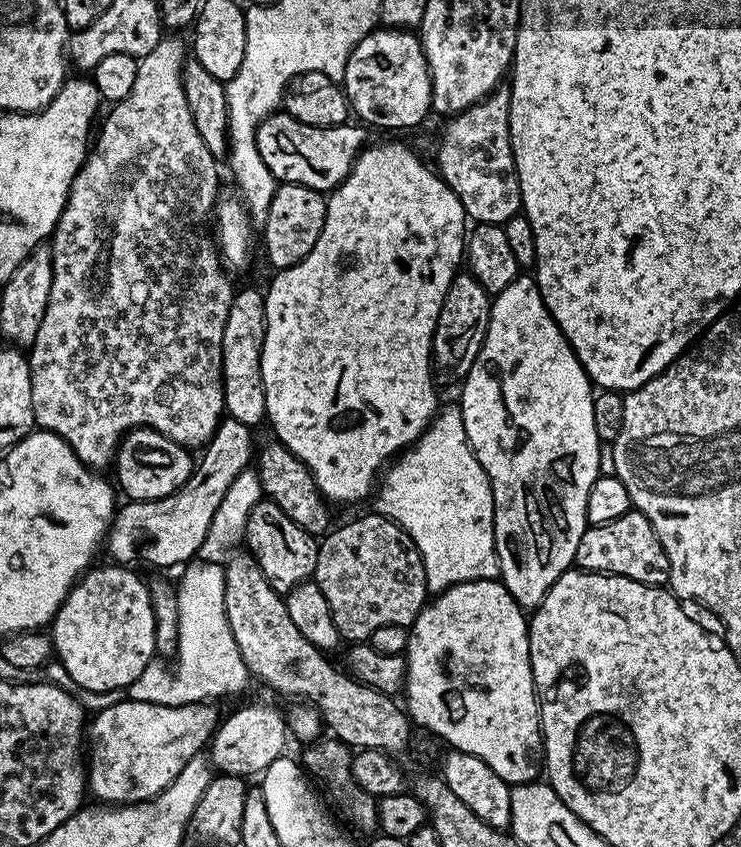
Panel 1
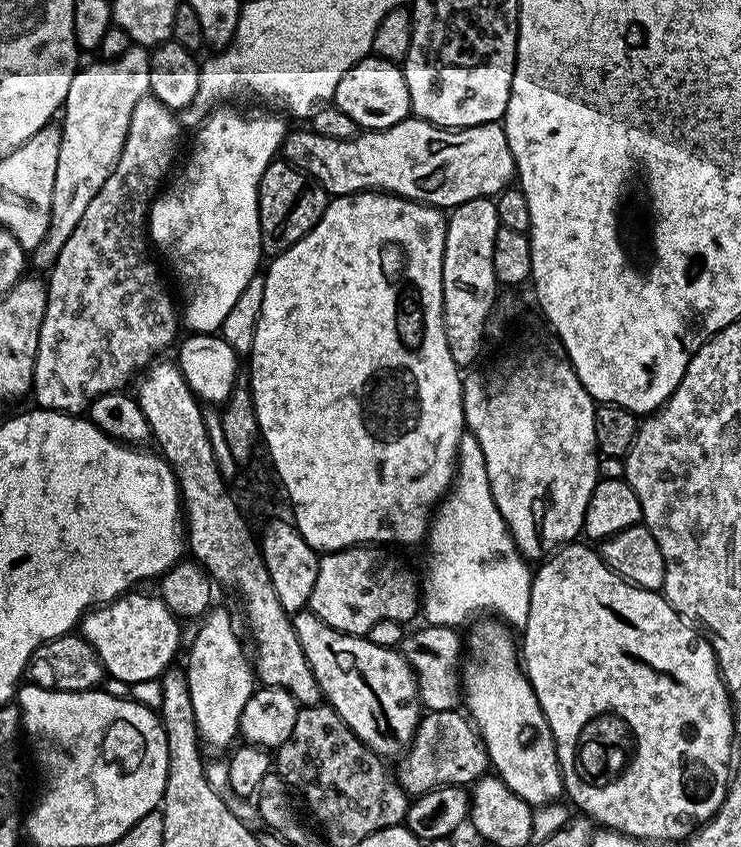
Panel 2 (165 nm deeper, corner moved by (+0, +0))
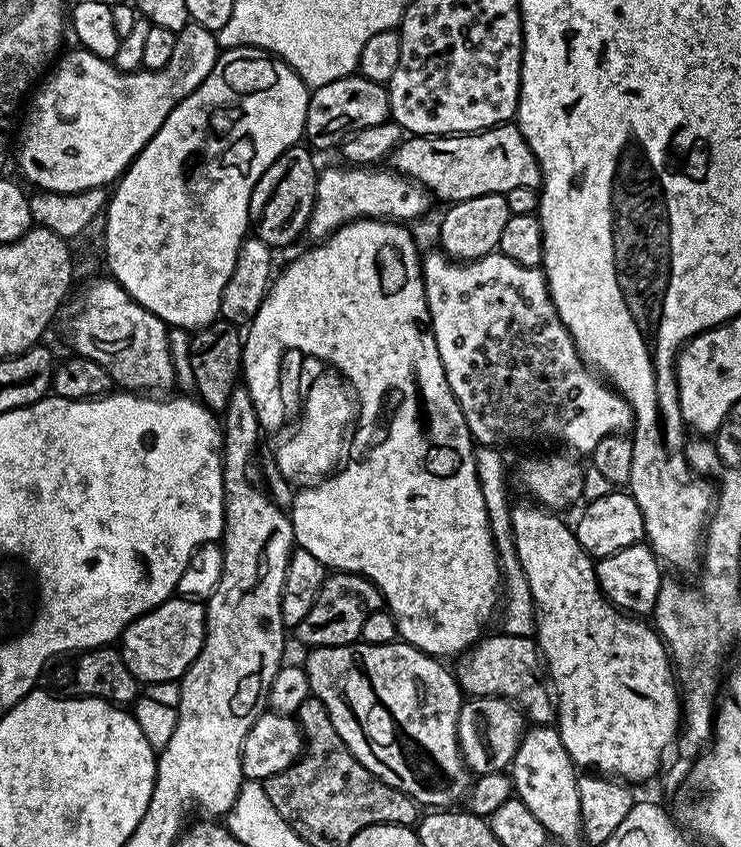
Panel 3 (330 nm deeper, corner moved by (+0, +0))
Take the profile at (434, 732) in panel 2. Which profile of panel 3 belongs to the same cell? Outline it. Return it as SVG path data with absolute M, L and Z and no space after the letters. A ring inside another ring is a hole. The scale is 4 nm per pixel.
M473 696L465 699L461 703L458 718L458 742L469 773L485 776L491 772L505 771L511 765L525 731L525 717L511 700L504 700L500 696Z

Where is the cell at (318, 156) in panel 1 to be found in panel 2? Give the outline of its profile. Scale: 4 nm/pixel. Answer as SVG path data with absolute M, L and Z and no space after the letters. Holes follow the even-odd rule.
M409 118L398 122L389 128L378 128L375 130L364 130L352 137L351 140L335 140L334 138L326 138L322 134L311 130L305 132L289 131L284 138L284 147L282 149L283 159L288 163L301 168L307 172L316 183L321 184L333 197L353 196L355 192L389 192L392 196L401 196L407 200L416 200L419 204L429 204L431 208L441 210L451 210L457 208L462 202L470 202L470 198L482 198L483 196L495 198L513 183L516 175L516 163L514 162L514 154L510 154L510 142L504 133L503 123L483 124L482 126L474 126L473 128L440 128L436 124L431 124L425 120Z

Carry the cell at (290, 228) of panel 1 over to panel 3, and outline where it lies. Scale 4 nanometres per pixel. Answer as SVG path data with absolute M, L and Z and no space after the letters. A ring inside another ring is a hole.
M307 147L287 148L258 178L254 194L250 194L248 223L254 229L255 239L266 242L273 250L292 244L305 235L316 201L318 167L312 161L313 153Z

